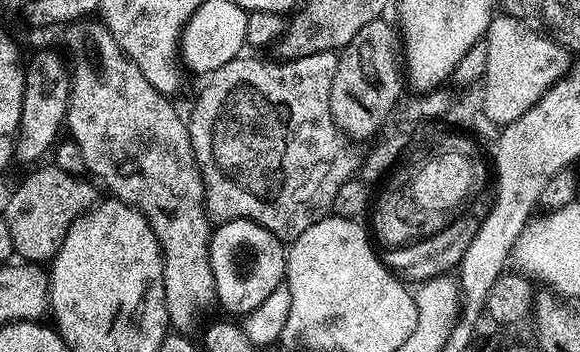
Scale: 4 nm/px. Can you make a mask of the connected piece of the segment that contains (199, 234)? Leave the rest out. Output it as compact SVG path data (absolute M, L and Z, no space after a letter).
M83 19L81 21L71 21L69 25L61 30L62 41L66 44L66 49L70 52L68 56L68 72L70 75L70 102L66 108L65 128L70 129L69 136L78 145L83 155L83 163L87 170L95 173L93 176L99 182L110 188L109 196L111 198L123 201L126 205L131 205L136 211L140 211L140 215L144 215L144 219L148 219L148 223L152 227L152 231L156 235L158 245L162 249L162 278L164 279L164 303L168 307L168 315L170 316L170 324L179 333L189 334L190 328L194 325L194 320L198 317L198 311L205 307L209 301L215 300L214 292L214 276L212 275L212 263L210 262L210 234L212 232L212 222L210 214L206 212L206 188L202 182L200 175L200 167L198 160L194 154L192 147L192 139L190 138L190 126L187 118L178 114L178 109L173 105L171 98L165 93L156 91L156 87L152 87L152 83L148 83L148 79L144 79L144 75L140 71L140 67L136 67L136 63L132 63L132 59L120 47L120 43L116 43L116 39L108 31L108 27L103 25L98 19Z

